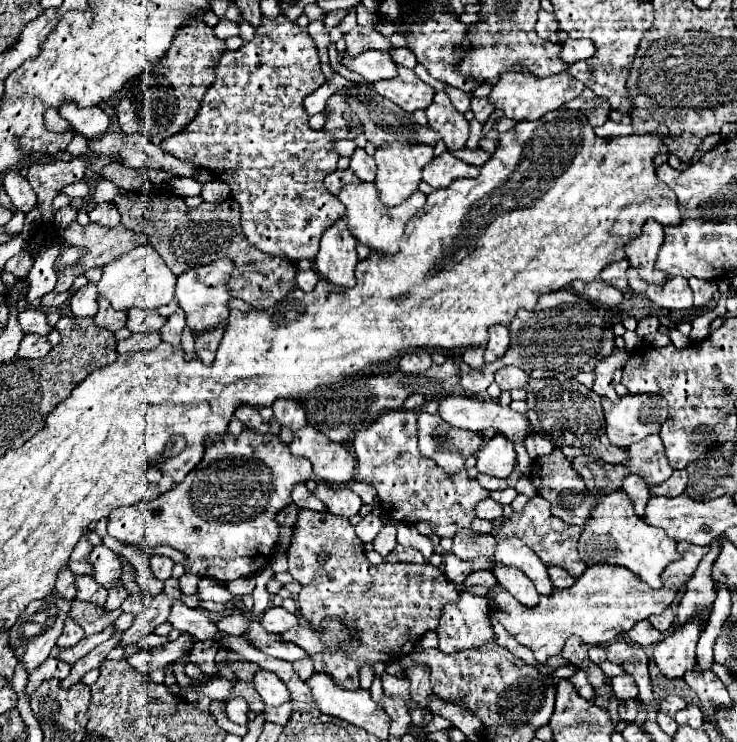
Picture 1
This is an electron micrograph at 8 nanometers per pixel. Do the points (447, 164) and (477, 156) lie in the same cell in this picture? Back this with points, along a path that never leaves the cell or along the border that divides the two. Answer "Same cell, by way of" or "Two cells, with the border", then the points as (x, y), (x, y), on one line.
Two cells, with the border (452, 152), (452, 154), (455, 157), (457, 157), (457, 159), (465, 161), (465, 163), (469, 163), (469, 165), (480, 166)

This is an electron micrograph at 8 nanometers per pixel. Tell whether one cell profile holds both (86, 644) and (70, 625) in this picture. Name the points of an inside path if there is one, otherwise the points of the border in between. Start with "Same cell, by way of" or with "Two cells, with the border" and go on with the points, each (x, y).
Two cells, with the border (56, 644), (59, 647), (72, 647), (73, 645), (76, 645), (81, 639), (83, 639), (83, 637), (86, 636)

